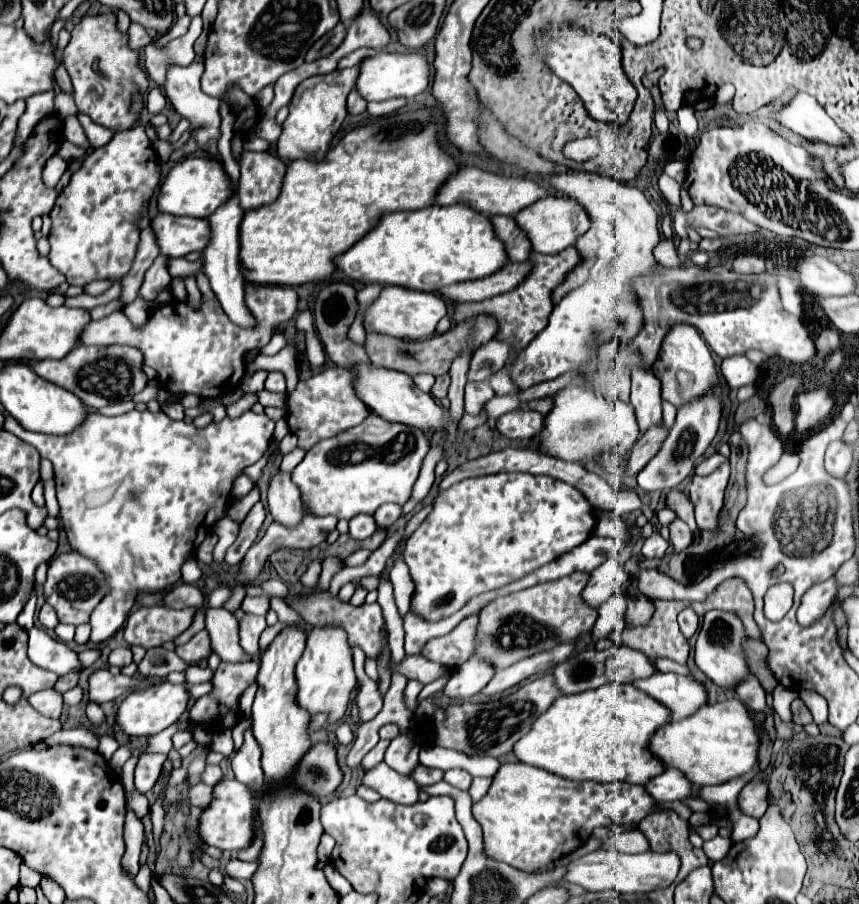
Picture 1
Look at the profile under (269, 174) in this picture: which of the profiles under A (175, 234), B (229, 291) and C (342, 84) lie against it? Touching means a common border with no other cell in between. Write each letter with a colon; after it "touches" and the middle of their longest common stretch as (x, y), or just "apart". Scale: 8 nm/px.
A: apart
B: touches (239, 204)
C: touches (281, 158)

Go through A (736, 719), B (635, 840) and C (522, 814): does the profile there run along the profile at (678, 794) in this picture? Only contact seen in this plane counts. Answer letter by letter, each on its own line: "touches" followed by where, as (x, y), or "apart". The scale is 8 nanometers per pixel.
A: touches (685, 775)
B: apart
C: touches (650, 793)

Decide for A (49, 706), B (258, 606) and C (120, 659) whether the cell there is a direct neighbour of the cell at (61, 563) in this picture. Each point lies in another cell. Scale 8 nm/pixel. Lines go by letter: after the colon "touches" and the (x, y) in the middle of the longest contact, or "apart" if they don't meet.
A: apart
B: apart
C: apart

